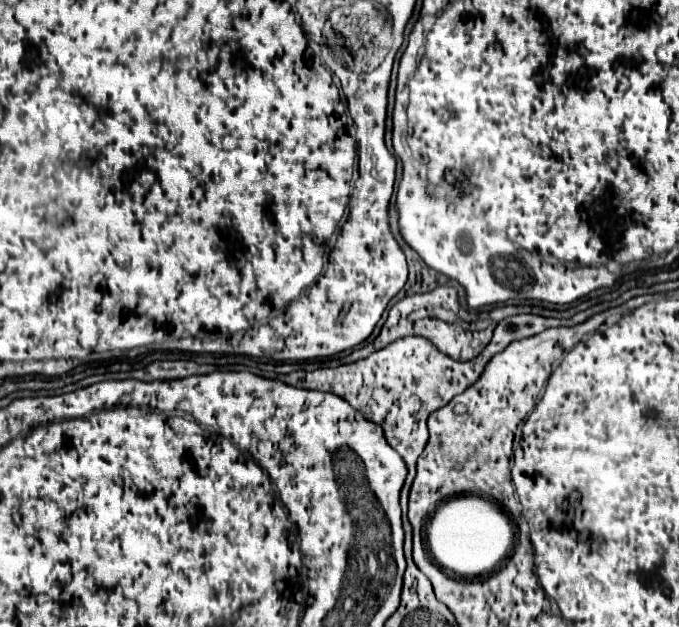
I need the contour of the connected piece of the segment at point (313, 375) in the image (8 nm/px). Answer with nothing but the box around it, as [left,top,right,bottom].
[279,314,577,486]

